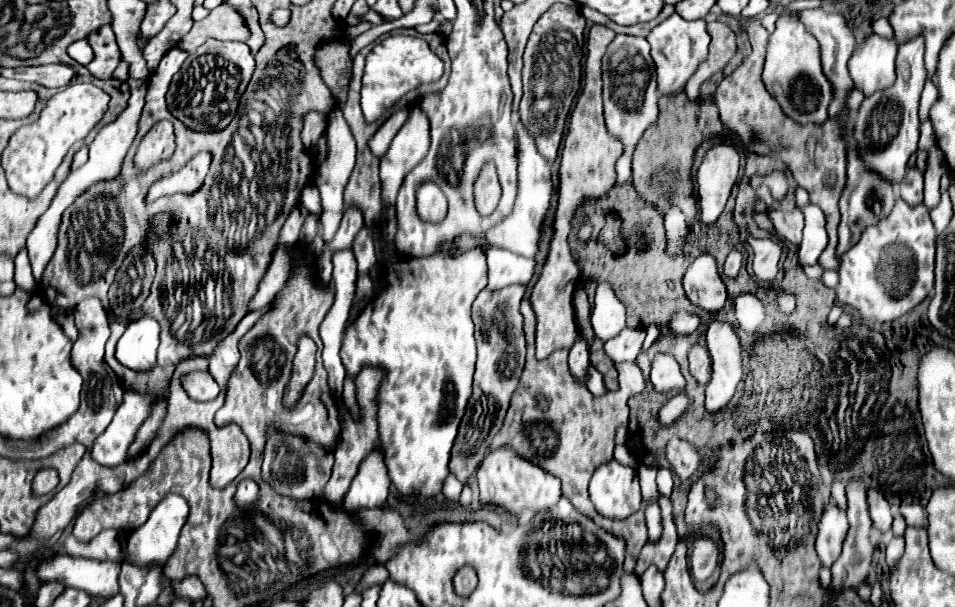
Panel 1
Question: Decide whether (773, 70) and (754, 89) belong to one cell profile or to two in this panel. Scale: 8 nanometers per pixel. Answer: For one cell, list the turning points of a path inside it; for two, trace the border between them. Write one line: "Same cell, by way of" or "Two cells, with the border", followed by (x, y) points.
Two cells, with the border (769, 34), (769, 43), (761, 74), (766, 91), (778, 102), (784, 115), (787, 115), (792, 121), (800, 125), (810, 123), (821, 125), (829, 118)

